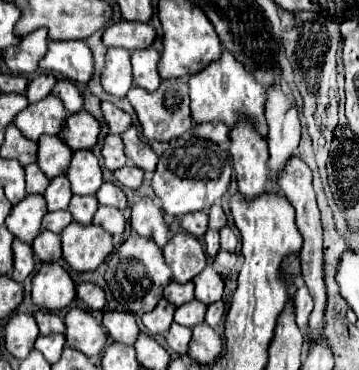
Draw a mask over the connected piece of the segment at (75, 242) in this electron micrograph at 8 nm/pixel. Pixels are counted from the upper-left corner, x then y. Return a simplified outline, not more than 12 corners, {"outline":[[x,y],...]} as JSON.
{"outline":[[71,221],[61,233],[63,259],[95,271],[113,251],[97,225]]}

